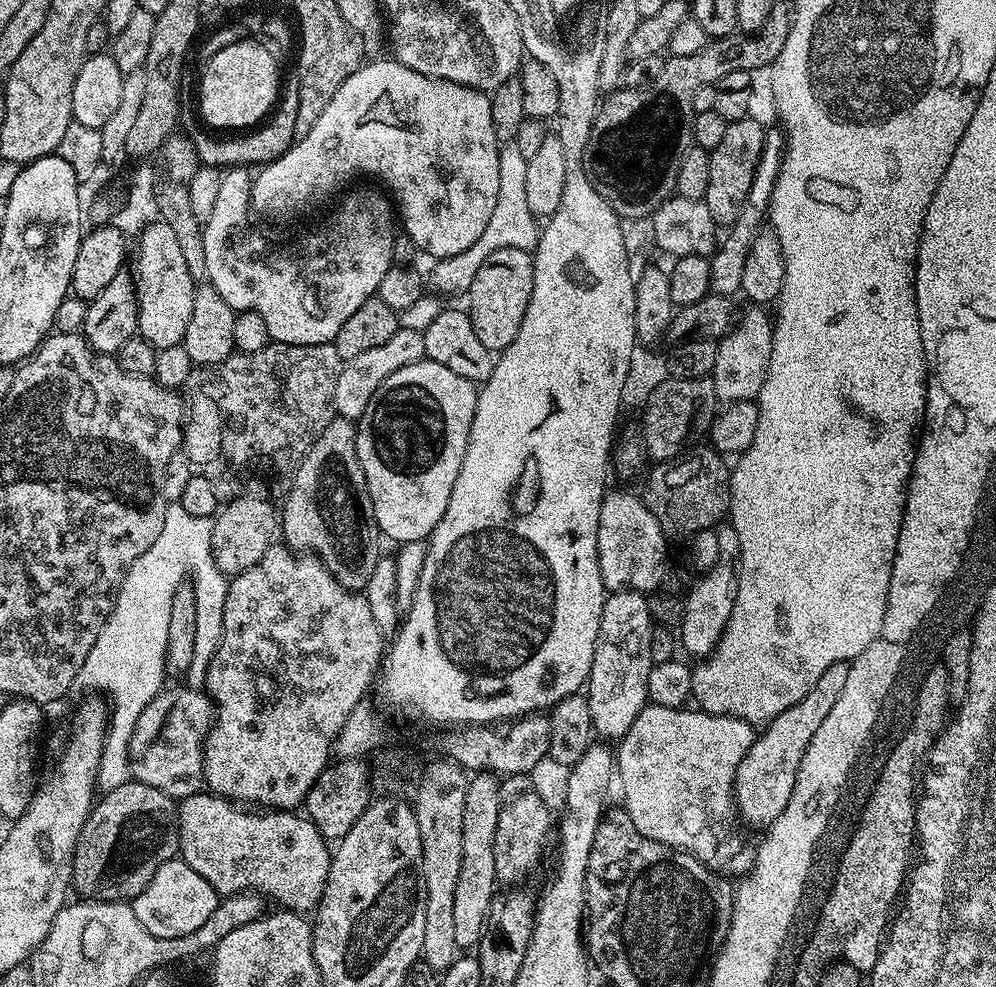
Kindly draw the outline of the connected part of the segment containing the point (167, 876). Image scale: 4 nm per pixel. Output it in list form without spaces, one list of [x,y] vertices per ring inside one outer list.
[[[173,858],[162,862],[162,866],[154,870],[154,878],[150,878],[146,890],[130,901],[130,905],[138,922],[142,922],[150,934],[164,939],[182,938],[198,930],[214,914],[218,897],[214,886],[210,886],[210,882],[206,882],[198,870],[190,870],[182,858]]]

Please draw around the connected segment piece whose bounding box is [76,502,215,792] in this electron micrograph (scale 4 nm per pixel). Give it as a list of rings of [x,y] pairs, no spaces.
[[[169,503],[158,538],[150,545],[150,550],[146,550],[146,554],[142,554],[142,558],[138,558],[138,562],[134,562],[134,566],[130,566],[106,626],[102,626],[102,634],[98,634],[98,642],[94,642],[94,646],[90,646],[90,654],[86,654],[86,662],[78,674],[76,684],[79,687],[92,688],[88,690],[93,693],[103,694],[110,705],[108,731],[104,738],[104,749],[100,755],[100,768],[96,771],[97,785],[104,792],[109,792],[128,783],[132,776],[132,764],[128,760],[128,747],[130,738],[134,734],[134,726],[138,722],[138,714],[142,714],[142,710],[146,710],[148,703],[158,695],[166,684],[164,659],[166,658],[166,638],[170,630],[172,599],[177,590],[187,581],[184,579],[191,572],[204,572],[207,568],[213,567],[211,535],[214,534],[214,530],[213,517],[197,518],[195,514],[189,514],[188,511],[182,510],[180,503]]]

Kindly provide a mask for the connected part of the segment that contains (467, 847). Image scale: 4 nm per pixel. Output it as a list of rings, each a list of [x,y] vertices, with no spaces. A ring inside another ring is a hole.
[[[480,770],[467,783],[462,823],[462,864],[454,891],[455,939],[457,949],[460,950],[472,950],[479,945],[480,937],[485,935],[492,901],[497,895],[496,888],[498,889],[494,862],[494,830],[498,828],[501,781],[491,771]]]

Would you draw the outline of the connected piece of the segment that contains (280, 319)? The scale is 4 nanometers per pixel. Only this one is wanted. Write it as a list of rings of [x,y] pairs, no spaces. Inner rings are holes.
[[[229,168],[223,173],[222,183],[218,190],[218,198],[214,201],[214,211],[210,213],[208,223],[203,225],[206,270],[208,271],[207,283],[212,284],[214,290],[218,290],[218,294],[222,294],[222,298],[226,298],[228,305],[235,308],[237,312],[259,314],[266,321],[266,330],[270,330],[272,340],[277,344],[333,343],[338,330],[342,330],[342,322],[346,322],[346,318],[350,318],[350,314],[354,314],[354,310],[358,310],[358,306],[362,306],[362,302],[366,302],[376,295],[378,282],[382,282],[386,270],[390,270],[394,266],[392,262],[392,238],[394,235],[392,220],[394,224],[394,208],[390,203],[389,197],[383,191],[380,191],[381,193],[371,192],[368,188],[362,189],[361,192],[352,192],[337,206],[336,213],[321,228],[316,228],[313,232],[306,233],[301,240],[296,240],[293,244],[286,245],[285,248],[271,248],[268,245],[267,238],[258,229],[252,228],[253,217],[250,215],[252,212],[252,182],[253,177],[247,168]]]

